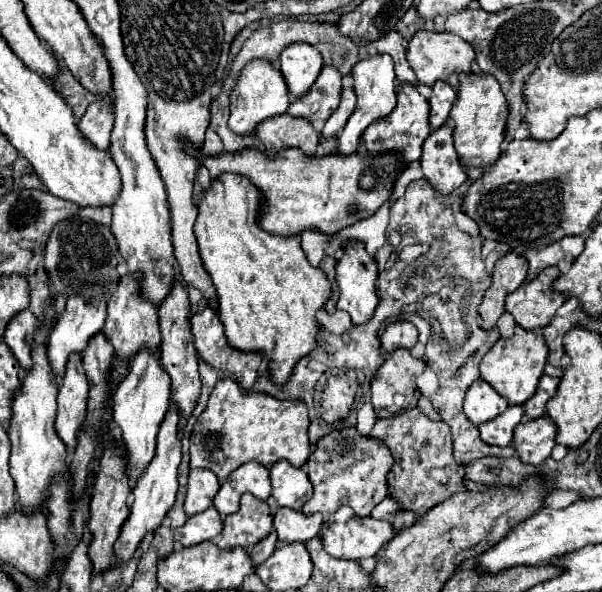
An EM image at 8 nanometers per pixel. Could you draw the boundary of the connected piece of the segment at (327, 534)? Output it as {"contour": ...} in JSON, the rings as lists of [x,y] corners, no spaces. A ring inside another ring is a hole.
{"contour":[[[339,507],[325,523],[321,529],[321,539],[323,539],[323,549],[331,557],[339,559],[363,559],[363,557],[373,557],[377,555],[383,545],[387,545],[393,539],[395,531],[393,525],[387,521],[377,521],[373,517],[357,517],[351,507]]]}

